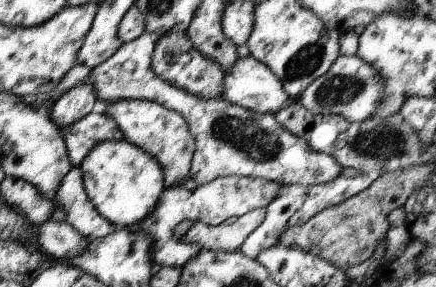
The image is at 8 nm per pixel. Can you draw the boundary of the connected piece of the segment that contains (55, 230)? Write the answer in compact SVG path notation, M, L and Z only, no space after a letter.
M49 219L38 226L40 250L57 260L69 260L86 250L89 240L67 222Z

